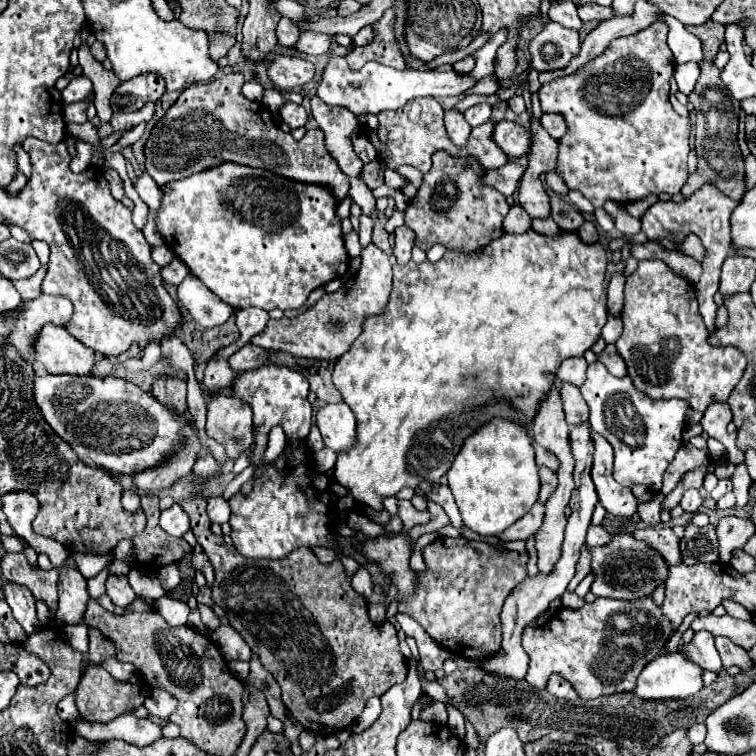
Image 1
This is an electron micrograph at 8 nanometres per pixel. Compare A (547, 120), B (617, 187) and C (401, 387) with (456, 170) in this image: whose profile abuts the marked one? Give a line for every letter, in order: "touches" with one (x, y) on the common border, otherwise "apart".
A: apart
B: apart
C: touches (476, 250)

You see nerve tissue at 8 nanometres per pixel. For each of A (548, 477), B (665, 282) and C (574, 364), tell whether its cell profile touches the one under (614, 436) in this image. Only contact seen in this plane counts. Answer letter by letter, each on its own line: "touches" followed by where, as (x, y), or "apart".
A: apart
B: touches (653, 397)
C: touches (585, 374)

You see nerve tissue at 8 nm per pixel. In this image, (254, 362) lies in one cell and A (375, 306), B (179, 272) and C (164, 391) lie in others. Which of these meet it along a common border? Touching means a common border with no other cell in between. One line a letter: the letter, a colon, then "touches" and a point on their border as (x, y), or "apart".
A: touches (260, 347)
B: apart
C: apart

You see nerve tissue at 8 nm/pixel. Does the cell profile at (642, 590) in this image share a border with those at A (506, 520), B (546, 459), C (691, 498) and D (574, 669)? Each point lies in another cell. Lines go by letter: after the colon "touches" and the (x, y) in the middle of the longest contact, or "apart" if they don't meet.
A: apart
B: apart
C: apart
D: touches (623, 599)

